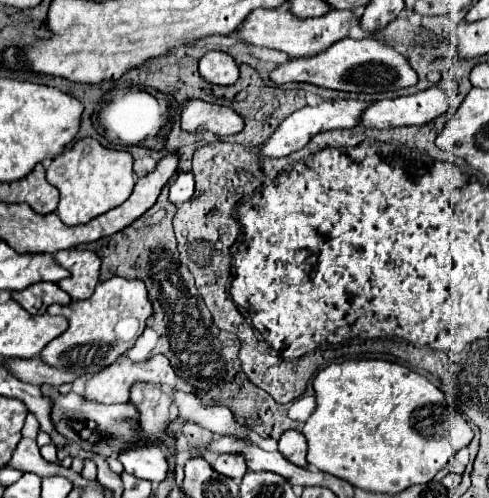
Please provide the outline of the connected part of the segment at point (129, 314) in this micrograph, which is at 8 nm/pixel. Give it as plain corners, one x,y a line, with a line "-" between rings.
110,277
96,287
90,299
72,301
70,305
50,305
48,313
64,315
70,327
44,347
40,359
56,369
70,369
76,375
94,375
135,344
146,328
148,317
152,317
152,305
142,281

